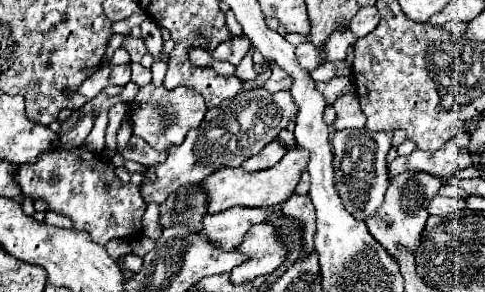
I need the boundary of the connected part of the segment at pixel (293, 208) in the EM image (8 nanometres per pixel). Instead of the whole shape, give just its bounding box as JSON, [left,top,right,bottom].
[282,195,314,253]

